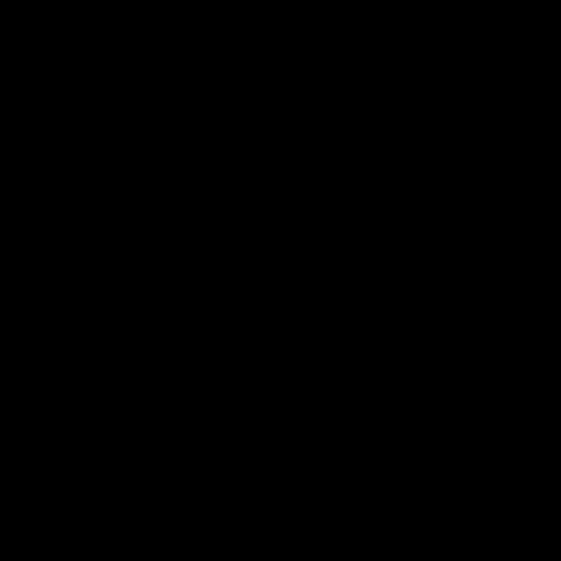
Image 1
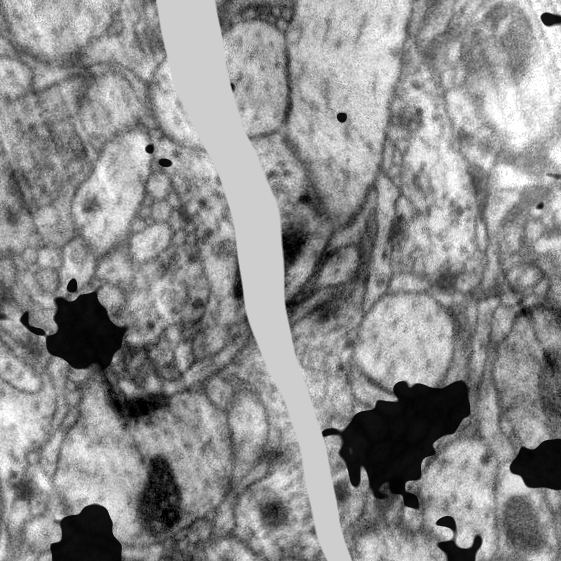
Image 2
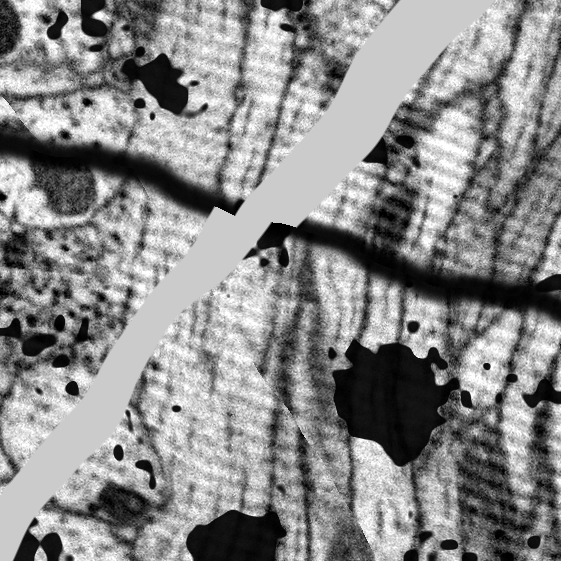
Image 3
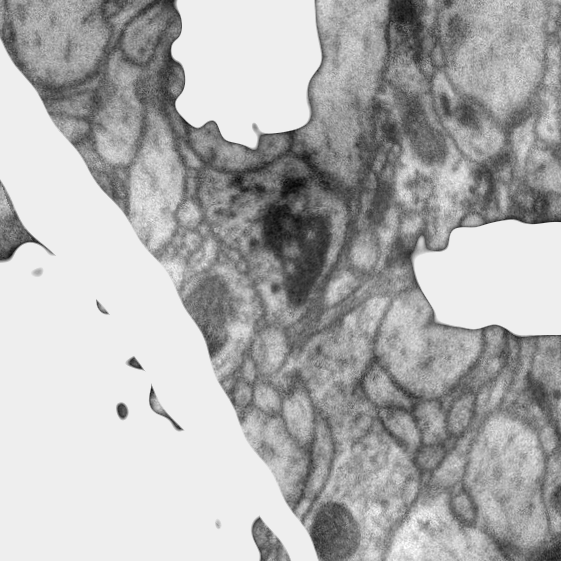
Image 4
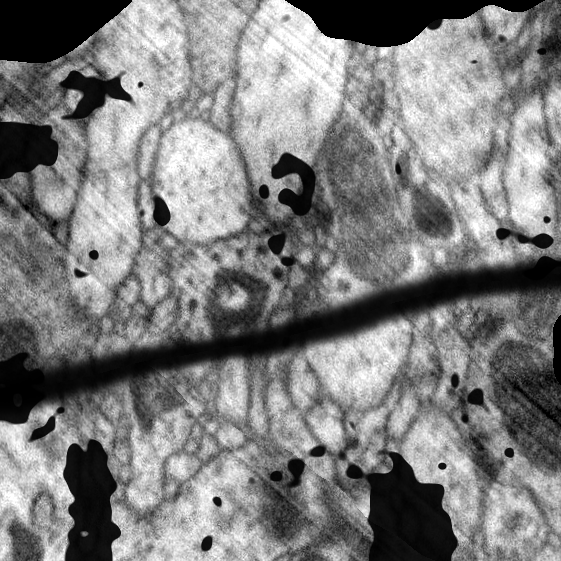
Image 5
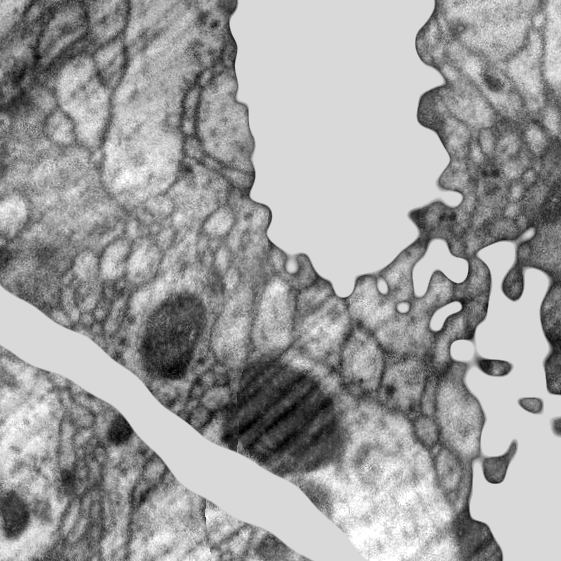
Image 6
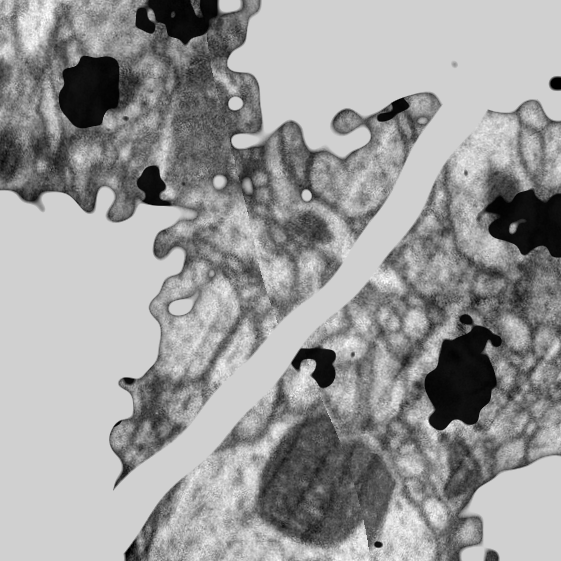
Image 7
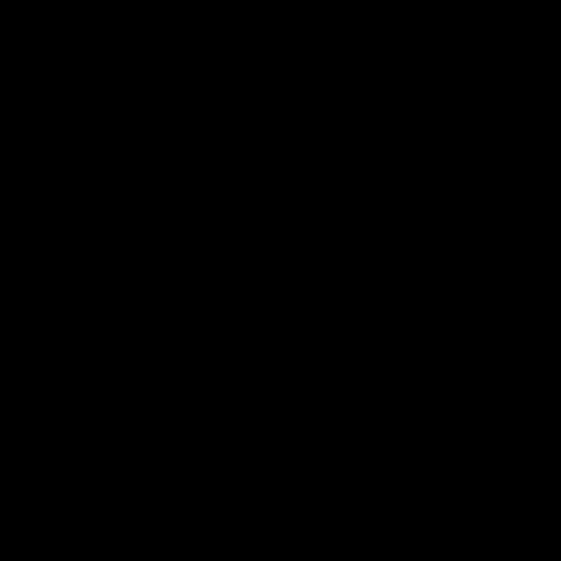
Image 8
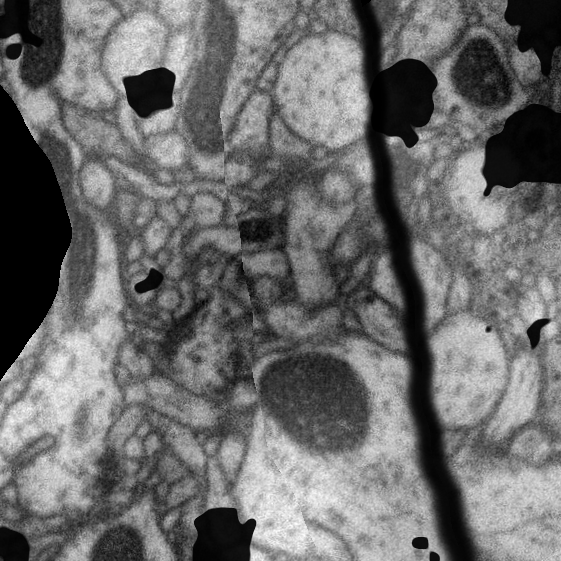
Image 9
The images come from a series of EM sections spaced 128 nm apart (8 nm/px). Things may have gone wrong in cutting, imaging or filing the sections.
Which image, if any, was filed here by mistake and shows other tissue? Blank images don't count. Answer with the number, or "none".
3

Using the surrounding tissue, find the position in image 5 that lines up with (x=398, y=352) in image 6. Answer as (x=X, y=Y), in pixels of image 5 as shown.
(x=355, y=389)

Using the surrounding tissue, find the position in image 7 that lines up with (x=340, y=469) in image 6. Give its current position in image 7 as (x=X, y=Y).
(x=257, y=530)

